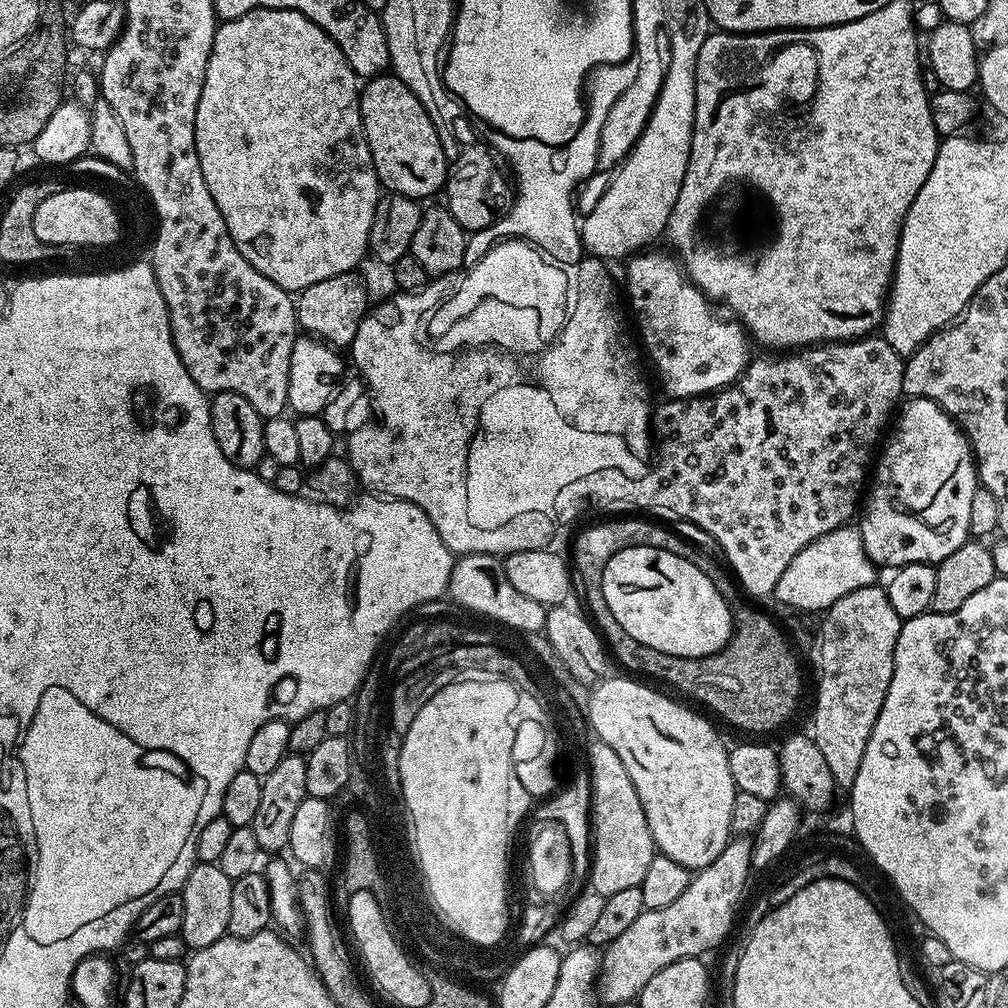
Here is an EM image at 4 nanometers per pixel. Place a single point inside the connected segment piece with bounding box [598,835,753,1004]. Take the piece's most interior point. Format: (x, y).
(699, 919)

